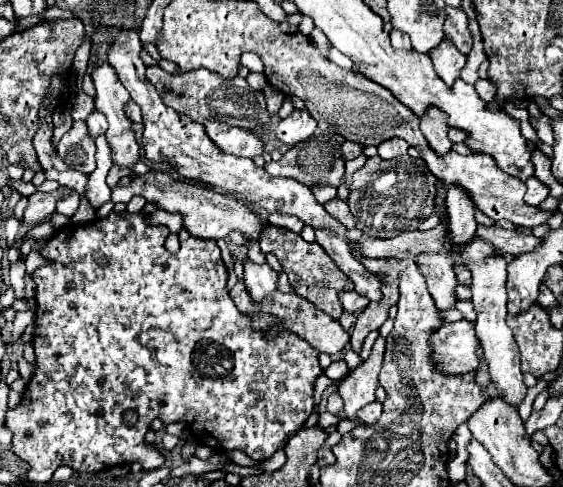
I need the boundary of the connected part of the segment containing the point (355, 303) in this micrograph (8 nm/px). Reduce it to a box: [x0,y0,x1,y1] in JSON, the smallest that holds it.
[339,289,371,313]

